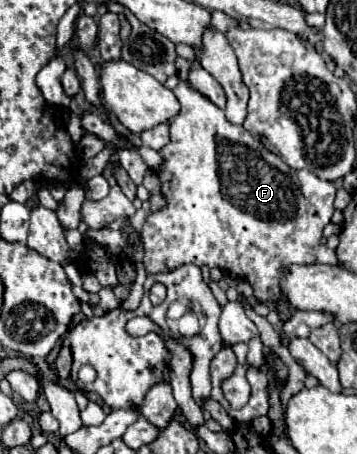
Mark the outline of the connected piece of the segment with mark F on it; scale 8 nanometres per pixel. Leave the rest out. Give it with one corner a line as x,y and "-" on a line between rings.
185,81
173,89
181,109
169,119
171,141
159,149
163,163
157,169
165,207
153,211
141,229
143,237
143,265
147,275
173,271
181,265
219,267
237,279
247,281
259,303
287,301
281,289
281,277
291,265
315,263
315,249
321,245
323,227
319,227
319,177
311,171
291,169
281,157
267,151
241,125
227,121
225,113
215,107
201,93
189,89

